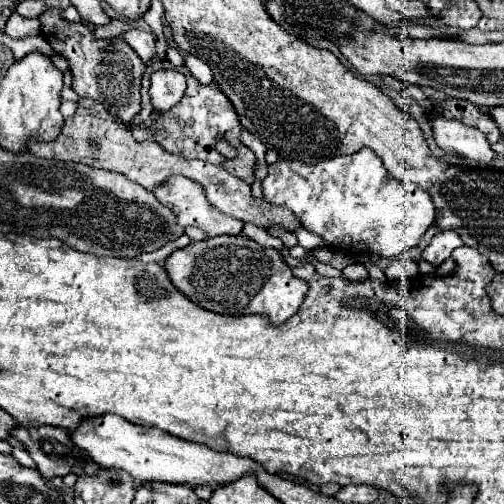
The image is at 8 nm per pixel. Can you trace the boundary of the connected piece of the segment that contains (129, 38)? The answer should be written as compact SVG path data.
M127 30L121 34L121 38L137 52L137 56L143 60L143 64L149 64L155 56L155 40L151 32L145 30Z

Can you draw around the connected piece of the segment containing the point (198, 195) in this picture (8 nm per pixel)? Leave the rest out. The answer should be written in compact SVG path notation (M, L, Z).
M171 176L167 182L163 182L161 186L157 186L157 188L153 190L153 194L155 194L155 198L157 198L163 206L167 206L167 208L177 216L177 224L183 226L183 228L187 228L187 226L197 226L197 228L205 230L209 236L221 236L221 234L231 234L231 236L235 234L235 236L237 236L237 234L241 234L241 230L243 230L243 222L241 222L241 220L237 220L237 218L233 218L233 216L229 216L229 214L223 214L223 212L219 212L213 204L209 204L203 188L201 188L197 182L189 180L189 178Z

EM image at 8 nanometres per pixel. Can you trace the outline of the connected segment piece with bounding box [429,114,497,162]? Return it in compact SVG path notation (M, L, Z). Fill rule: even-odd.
M429 114L429 124L437 146L447 156L459 156L473 162L491 162L497 158L481 130L457 120L447 120L441 114Z

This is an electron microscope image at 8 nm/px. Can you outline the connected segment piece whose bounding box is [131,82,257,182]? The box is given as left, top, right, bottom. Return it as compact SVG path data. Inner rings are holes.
M187 82L183 98L173 108L169 108L161 116L159 122L155 120L155 124L153 124L153 120L151 120L151 124L147 124L147 130L139 128L135 123L131 126L131 133L138 142L155 138L171 154L181 154L185 158L197 158L197 160L217 164L217 166L225 168L227 172L231 172L233 176L237 176L239 180L253 182L255 180L257 158L247 146L241 144L239 130L241 130L241 124L237 120L237 114L233 112L233 106L229 104L227 96L217 88L217 84L203 86L199 82ZM227 134L229 134L229 144L237 150L235 158L225 158L215 148L215 140L219 136L227 136Z

